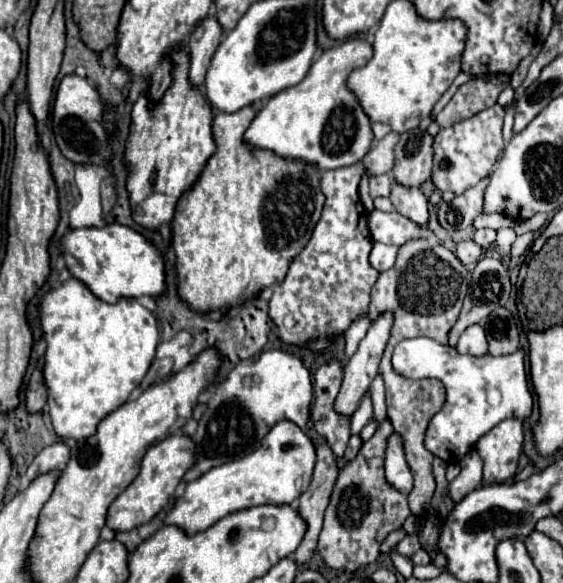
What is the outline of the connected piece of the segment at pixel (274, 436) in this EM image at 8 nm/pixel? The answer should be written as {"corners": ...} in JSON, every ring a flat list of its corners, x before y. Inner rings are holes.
{"corners":[[287,420,277,422,253,454,215,466,197,480,189,482,183,496,163,518,163,524,177,524,177,528,185,528,185,532,193,536,193,532,203,532,217,520,239,510,261,504,291,504,301,496,301,492,305,492,305,488,309,488,315,458,313,442,297,424]]}

